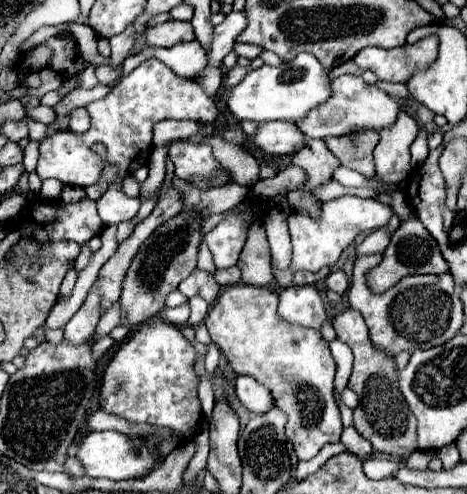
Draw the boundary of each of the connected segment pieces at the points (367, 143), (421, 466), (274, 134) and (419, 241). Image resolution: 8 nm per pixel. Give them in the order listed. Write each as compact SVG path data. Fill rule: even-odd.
M356 130L344 136L326 138L328 150L340 160L342 166L364 174L366 178L374 178L374 158L372 152L378 144L378 130Z
M416 450L410 454L410 458L406 460L406 466L410 470L426 470L428 468L428 460L430 460L432 452L422 452L422 450Z
M268 122L256 128L256 134L250 138L258 150L268 156L294 154L304 146L306 136L300 134L294 122Z
M412 216L412 218L400 222L398 230L392 234L388 248L384 250L382 262L376 268L368 270L366 284L368 284L370 292L384 294L388 288L392 288L400 278L408 276L408 274L444 274L444 272L448 272L448 264L440 256L436 242L432 240L428 230L424 228L424 224L416 216Z

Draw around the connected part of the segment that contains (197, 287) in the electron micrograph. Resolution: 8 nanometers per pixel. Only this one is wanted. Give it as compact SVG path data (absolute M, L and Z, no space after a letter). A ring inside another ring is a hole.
M194 270L186 280L180 282L178 290L186 296L202 296L208 304L212 304L220 292L220 284L214 280L214 276L210 272L202 272L202 270Z

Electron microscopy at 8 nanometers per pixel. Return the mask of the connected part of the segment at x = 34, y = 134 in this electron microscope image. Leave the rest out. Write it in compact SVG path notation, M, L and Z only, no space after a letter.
M32 120L32 122L28 122L28 128L30 128L30 140L40 142L40 140L46 138L46 126L42 122Z

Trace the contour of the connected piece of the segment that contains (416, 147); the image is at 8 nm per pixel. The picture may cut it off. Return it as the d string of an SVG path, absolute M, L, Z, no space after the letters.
M422 132L422 136L418 136L412 144L412 166L420 166L426 156L428 156L428 142L426 142L426 132Z

